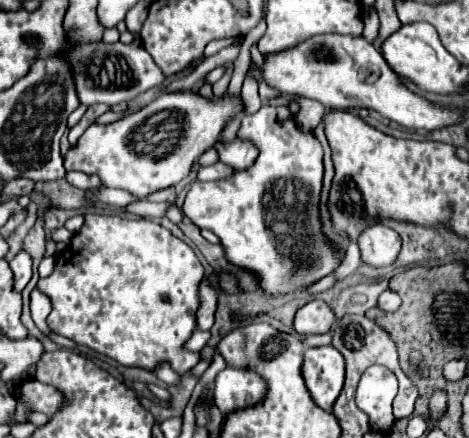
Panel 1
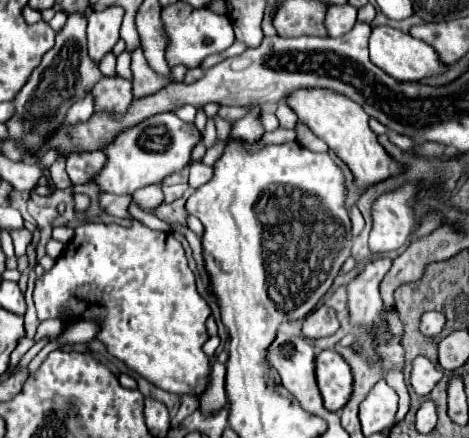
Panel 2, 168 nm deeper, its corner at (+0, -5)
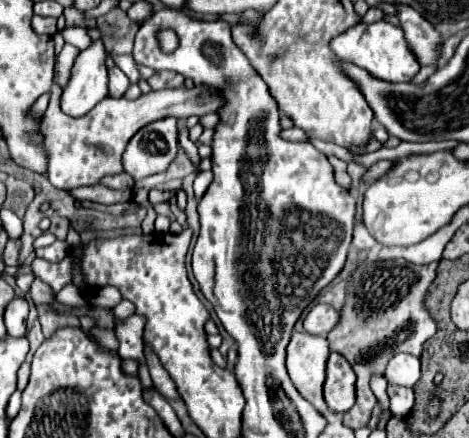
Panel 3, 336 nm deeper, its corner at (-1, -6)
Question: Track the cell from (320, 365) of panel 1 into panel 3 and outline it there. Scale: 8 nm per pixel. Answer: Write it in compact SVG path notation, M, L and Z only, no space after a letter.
M331 352L327 360L327 380L325 380L325 402L335 412L347 412L355 404L355 372L349 362Z

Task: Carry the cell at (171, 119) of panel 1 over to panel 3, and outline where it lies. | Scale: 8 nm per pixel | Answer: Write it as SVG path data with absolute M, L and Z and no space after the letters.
M163 118L147 124L135 134L123 154L125 172L135 178L135 182L165 172L179 150L177 142L177 118Z

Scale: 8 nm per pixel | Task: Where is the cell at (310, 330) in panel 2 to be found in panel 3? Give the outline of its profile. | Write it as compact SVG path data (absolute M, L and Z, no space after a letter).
M315 304L309 314L303 320L303 326L309 334L317 334L317 336L325 336L327 332L333 330L333 326L339 320L339 312L333 306L327 304Z

